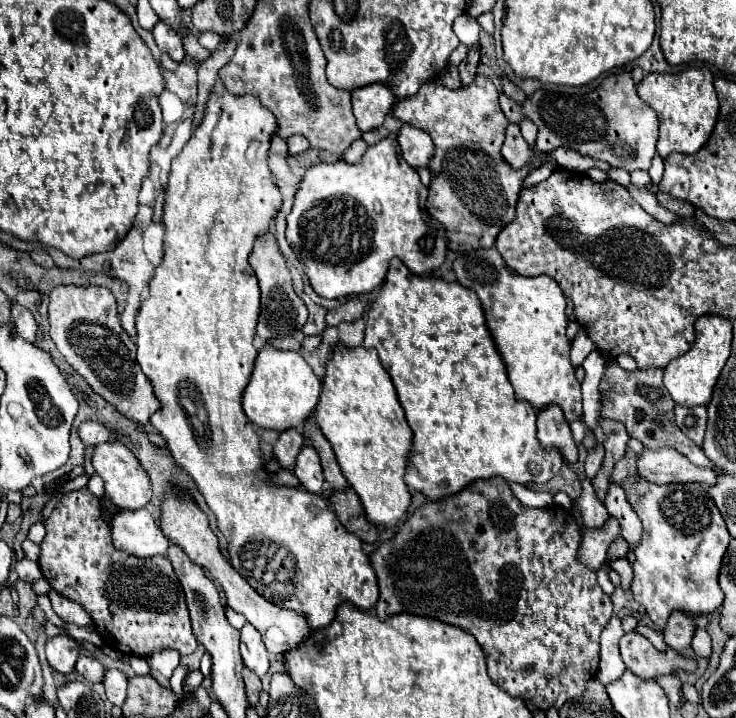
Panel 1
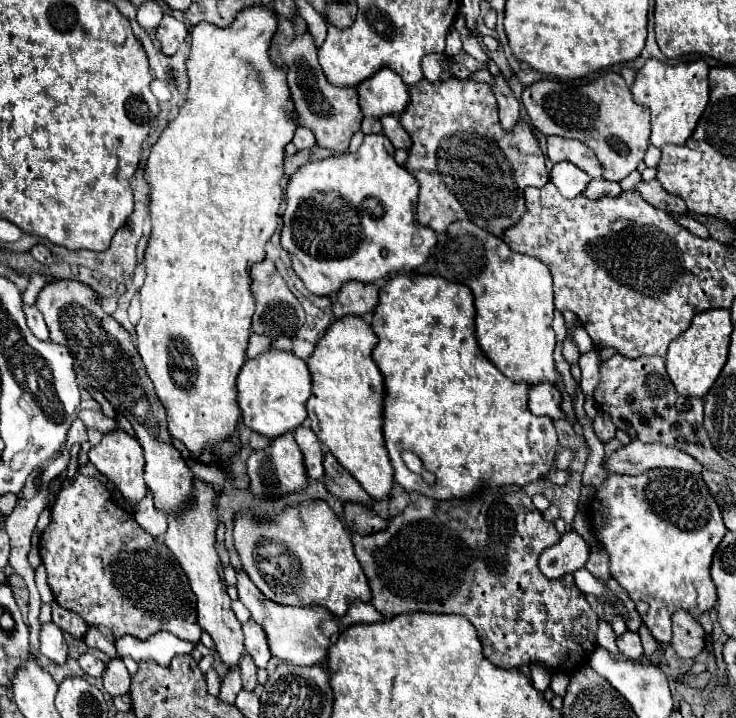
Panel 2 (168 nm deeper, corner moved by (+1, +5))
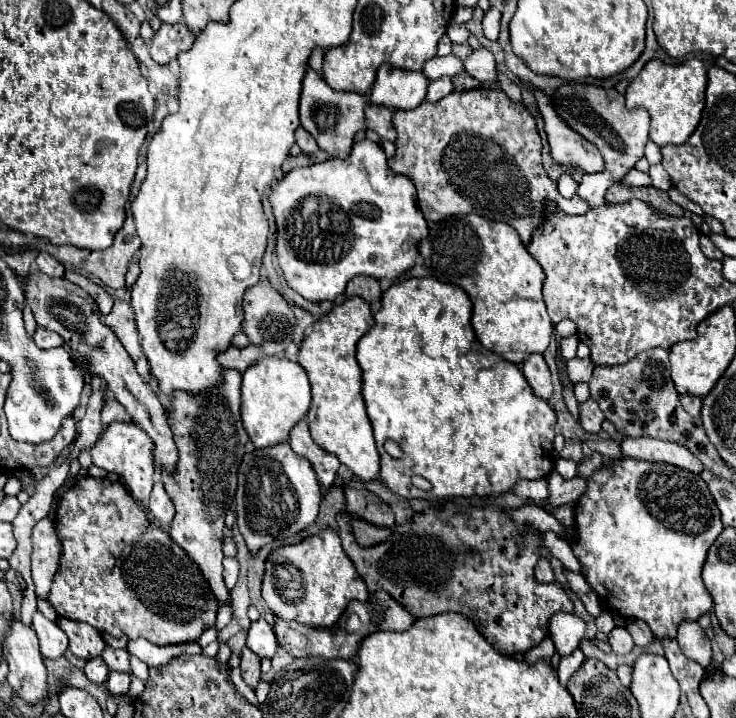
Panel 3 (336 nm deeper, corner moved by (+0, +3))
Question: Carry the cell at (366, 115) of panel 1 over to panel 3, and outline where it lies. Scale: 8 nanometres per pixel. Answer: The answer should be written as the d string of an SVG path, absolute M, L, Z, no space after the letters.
M383 64L371 88L369 102L373 106L413 110L425 100L427 86L429 80L423 76L423 72L409 72L409 70L399 70L391 64Z

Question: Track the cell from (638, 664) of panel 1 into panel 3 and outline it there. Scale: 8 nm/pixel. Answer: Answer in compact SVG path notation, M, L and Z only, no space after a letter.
M613 628L609 634L609 644L615 654L629 654L635 646L631 634L625 628Z

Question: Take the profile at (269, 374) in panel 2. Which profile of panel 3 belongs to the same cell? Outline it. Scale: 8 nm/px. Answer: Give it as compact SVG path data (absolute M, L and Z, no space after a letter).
M263 356L243 374L241 418L249 438L257 448L287 442L291 428L307 416L309 404L311 404L309 380L307 372L299 366L299 362L279 356Z

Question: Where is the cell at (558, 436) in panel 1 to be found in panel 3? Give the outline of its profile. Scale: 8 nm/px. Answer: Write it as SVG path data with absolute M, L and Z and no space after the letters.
M541 354L529 356L529 358L523 362L521 370L523 370L525 380L527 380L529 386L533 388L533 392L535 392L539 398L551 402L551 396L553 396L551 372L549 372L549 368L547 368L543 356L541 356Z

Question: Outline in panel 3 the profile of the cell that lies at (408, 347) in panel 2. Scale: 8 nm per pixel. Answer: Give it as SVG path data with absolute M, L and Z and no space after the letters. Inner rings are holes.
M409 278L403 282L393 284L381 298L381 310L375 314L375 326L371 328L371 332L367 332L359 344L357 344L357 362L363 370L363 398L365 398L365 406L367 406L367 414L369 420L373 424L373 432L375 432L375 440L377 440L377 450L381 454L381 478L387 484L389 490L393 490L395 494L403 496L403 498L471 498L471 496L497 496L497 494L505 494L509 492L519 480L523 478L545 478L547 474L551 474L553 466L555 466L555 450L553 450L553 438L555 438L555 412L553 408L537 398L527 380L523 378L521 370L515 364L505 362L503 358L499 358L497 354L485 350L479 340L475 338L475 332L471 328L471 300L467 296L467 292L463 292L459 286L455 284L445 284L439 282L437 278ZM385 440L395 440L401 448L403 448L403 458L395 460L391 458L383 444ZM419 474L423 478L427 478L433 484L431 492L421 492L419 488L415 488L411 484L411 476Z

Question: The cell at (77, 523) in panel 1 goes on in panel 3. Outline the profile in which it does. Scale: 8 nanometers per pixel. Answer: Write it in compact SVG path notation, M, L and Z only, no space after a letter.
M91 476L79 480L59 502L55 530L61 544L61 560L51 584L49 602L57 614L87 622L95 630L107 632L115 638L145 638L157 646L195 642L207 630L207 622L209 628L215 626L217 600L199 574L199 568L167 536L167 532L147 518L143 508L129 496L123 484L109 482L107 478L95 480Z

